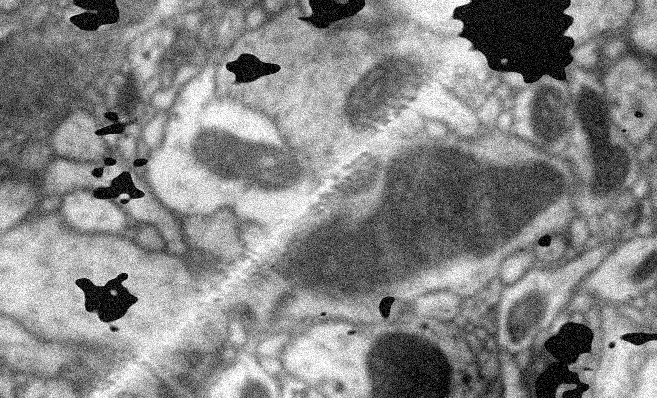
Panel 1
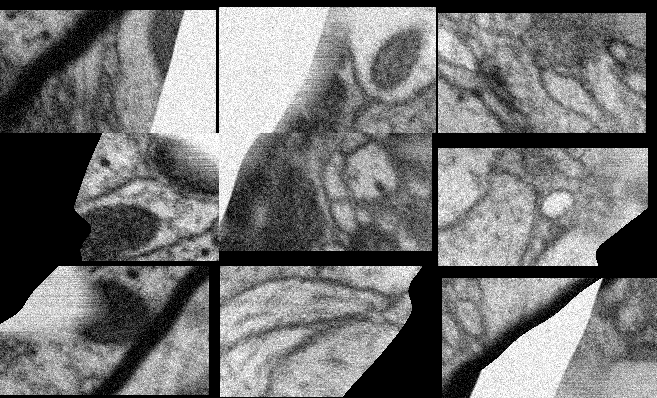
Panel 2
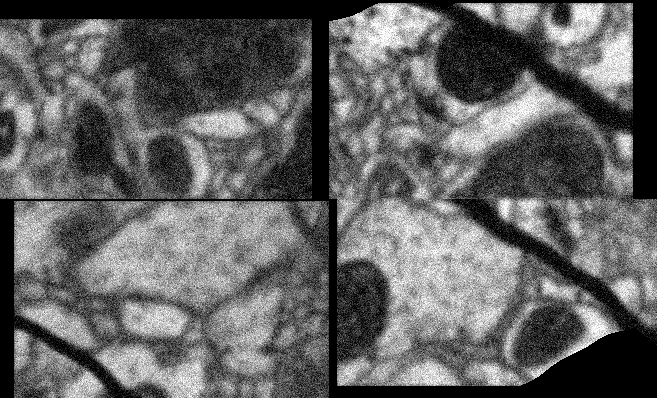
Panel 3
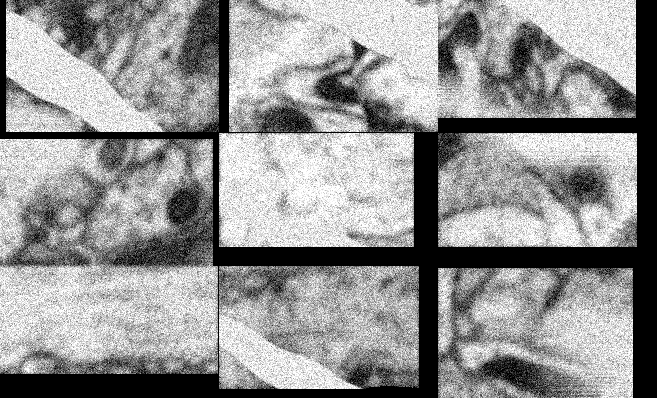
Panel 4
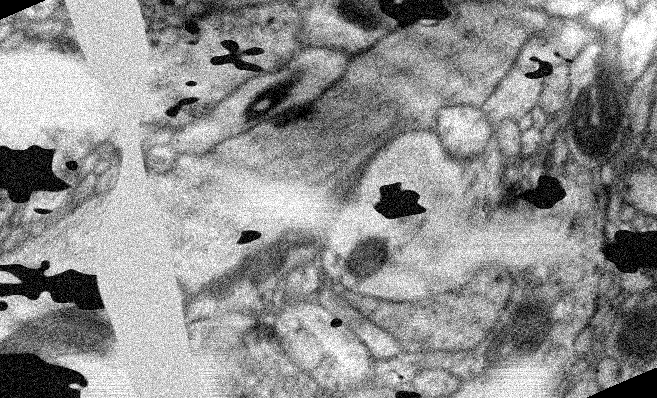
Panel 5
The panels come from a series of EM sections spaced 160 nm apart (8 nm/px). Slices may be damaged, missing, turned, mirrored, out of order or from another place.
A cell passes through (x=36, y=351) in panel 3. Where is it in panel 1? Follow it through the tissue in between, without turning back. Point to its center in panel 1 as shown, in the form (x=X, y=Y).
(x=220, y=236)

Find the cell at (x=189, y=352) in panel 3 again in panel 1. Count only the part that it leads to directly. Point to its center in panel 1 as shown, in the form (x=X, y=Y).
(x=79, y=138)

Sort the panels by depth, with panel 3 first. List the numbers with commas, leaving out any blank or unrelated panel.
3, 1, 2, 5, 4

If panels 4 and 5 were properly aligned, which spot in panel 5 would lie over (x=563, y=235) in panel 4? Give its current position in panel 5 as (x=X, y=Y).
(x=334, y=257)

